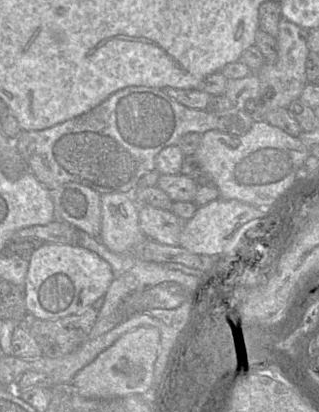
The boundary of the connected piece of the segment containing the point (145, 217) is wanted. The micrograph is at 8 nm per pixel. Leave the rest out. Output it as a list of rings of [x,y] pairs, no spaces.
[[[138,207],[140,228],[146,237],[165,245],[178,246],[185,222],[171,210]]]

